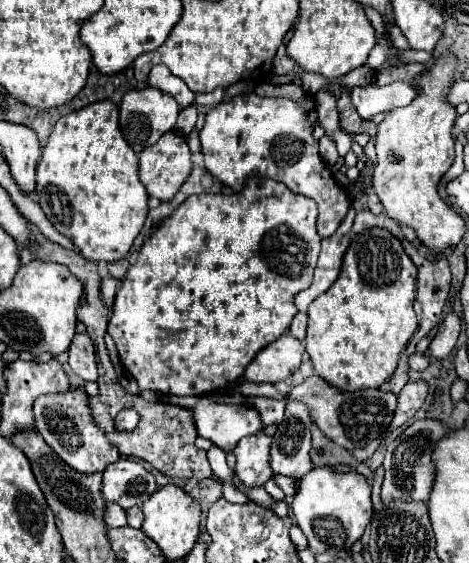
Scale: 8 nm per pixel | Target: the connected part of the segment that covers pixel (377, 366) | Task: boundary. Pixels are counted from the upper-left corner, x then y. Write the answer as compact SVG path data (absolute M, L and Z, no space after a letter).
M369 228L353 238L343 258L341 276L325 294L313 300L307 310L309 326L307 326L305 348L309 352L315 372L325 382L329 382L337 390L353 392L353 390L379 388L385 380L393 376L393 372L397 370L399 354L409 344L417 328L417 316L413 310L415 288L417 288L415 278L417 278L415 264L411 262L401 242L391 232L381 228Z

